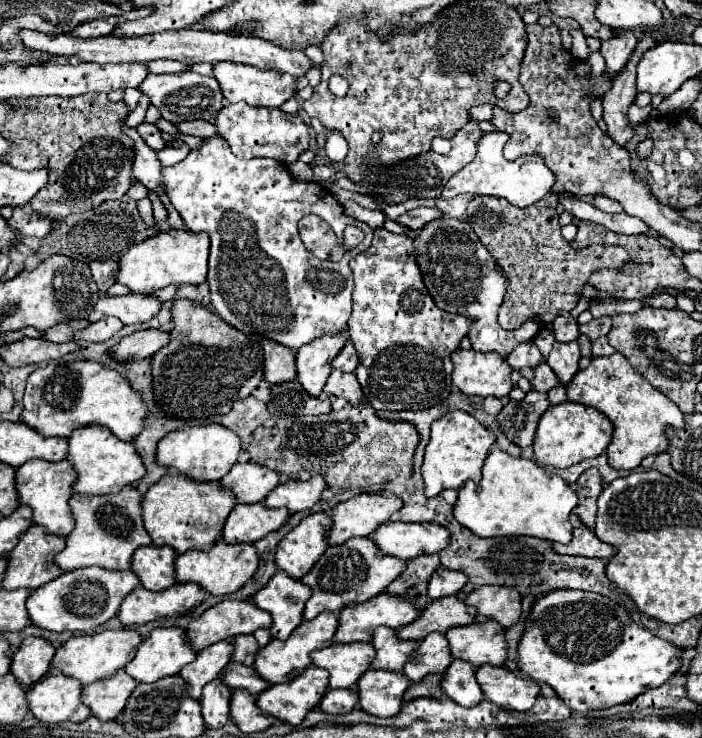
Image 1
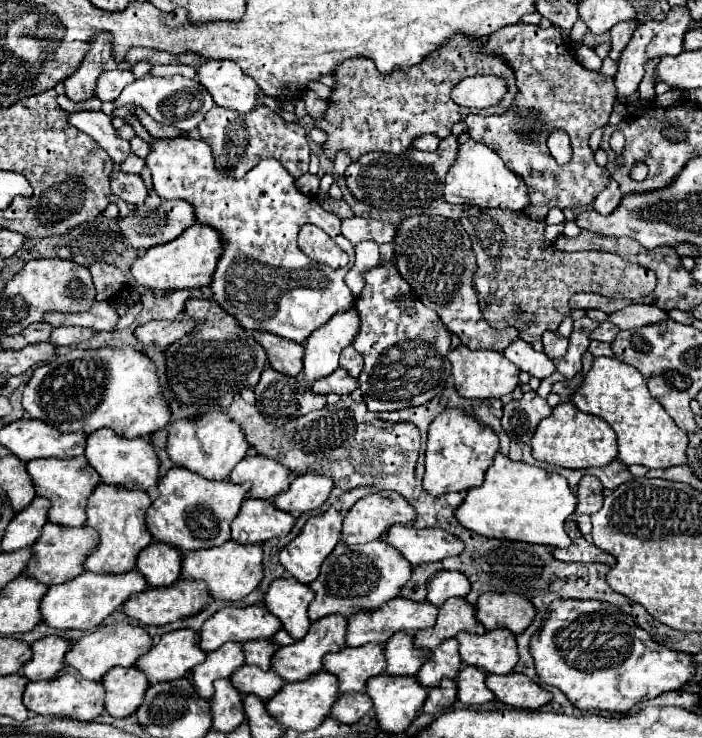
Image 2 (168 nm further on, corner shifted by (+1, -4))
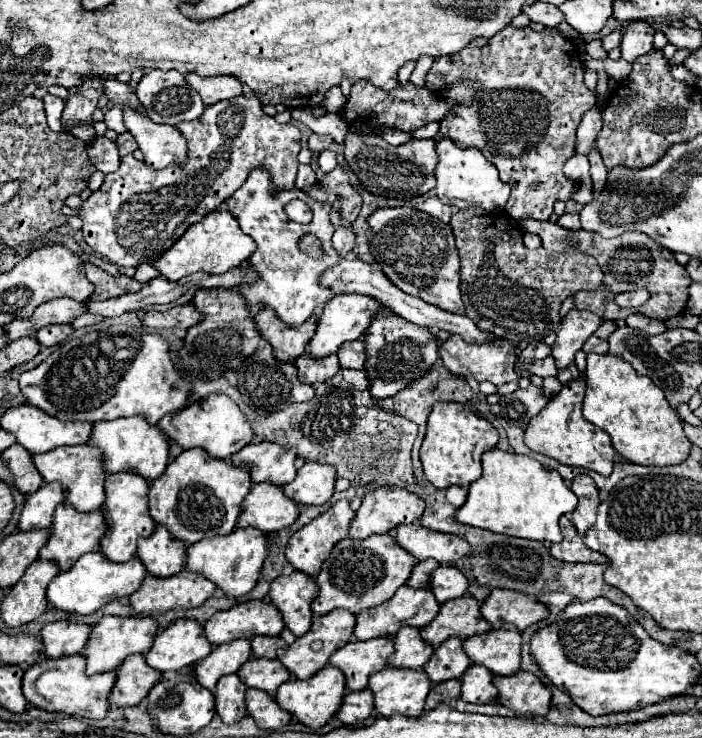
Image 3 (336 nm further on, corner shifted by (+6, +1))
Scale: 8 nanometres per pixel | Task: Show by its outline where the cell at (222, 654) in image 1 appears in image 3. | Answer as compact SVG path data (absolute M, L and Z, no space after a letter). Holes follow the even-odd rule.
M235 639L213 647L213 653L195 665L195 677L199 685L213 691L219 677L237 673L237 669L251 657L249 639Z

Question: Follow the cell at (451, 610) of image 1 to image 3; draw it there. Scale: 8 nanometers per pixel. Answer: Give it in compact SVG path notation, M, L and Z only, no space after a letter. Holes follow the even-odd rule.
M463 595L451 601L445 601L437 613L437 617L423 627L419 633L423 641L429 645L441 645L447 637L469 637L469 635L479 635L491 631L491 625L481 617L479 613L481 603L471 597Z

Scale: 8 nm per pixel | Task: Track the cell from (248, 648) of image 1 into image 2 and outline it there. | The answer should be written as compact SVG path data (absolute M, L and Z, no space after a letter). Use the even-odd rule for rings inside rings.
M250 640L244 644L244 652L246 652L246 664L254 664L262 670L270 668L272 656L280 646L274 640Z

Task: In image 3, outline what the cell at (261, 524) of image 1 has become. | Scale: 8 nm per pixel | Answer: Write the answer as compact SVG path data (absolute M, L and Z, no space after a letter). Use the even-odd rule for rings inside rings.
M257 483L243 499L237 527L255 527L273 533L289 527L299 517L299 507L283 495L283 489L271 483Z

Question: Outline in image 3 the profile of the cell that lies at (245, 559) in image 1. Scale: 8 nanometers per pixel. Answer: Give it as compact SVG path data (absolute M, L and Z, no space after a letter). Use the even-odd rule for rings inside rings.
M235 529L229 535L205 539L195 545L189 545L185 567L211 579L219 589L223 589L227 597L241 597L255 587L265 557L267 557L267 545L265 545L265 537L261 531Z

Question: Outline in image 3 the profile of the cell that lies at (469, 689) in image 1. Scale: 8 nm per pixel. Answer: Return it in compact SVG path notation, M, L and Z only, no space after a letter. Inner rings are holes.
M471 665L461 677L461 699L471 703L487 703L497 697L493 673L483 665Z

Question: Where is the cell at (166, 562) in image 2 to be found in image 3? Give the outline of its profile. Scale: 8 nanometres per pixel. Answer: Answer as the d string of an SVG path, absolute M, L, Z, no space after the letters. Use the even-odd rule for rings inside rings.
M161 525L149 537L139 539L137 557L143 561L145 569L155 577L171 577L183 569L187 543L169 535Z

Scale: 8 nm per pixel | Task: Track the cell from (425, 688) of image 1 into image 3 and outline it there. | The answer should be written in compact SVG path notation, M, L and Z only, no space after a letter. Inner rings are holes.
M449 679L449 681L443 681L443 683L433 685L431 693L427 695L427 707L433 709L439 703L455 705L455 701L459 699L459 687L461 687L461 681L459 679Z

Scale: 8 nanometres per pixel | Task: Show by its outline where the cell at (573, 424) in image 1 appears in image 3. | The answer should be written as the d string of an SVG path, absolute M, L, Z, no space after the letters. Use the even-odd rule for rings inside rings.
M583 375L577 381L563 385L563 389L555 397L551 397L549 403L543 407L543 413L539 413L539 417L531 419L529 425L525 427L525 445L531 451L543 453L563 465L585 467L585 469L593 469L601 475L611 475L613 461L615 461L615 449L613 449L607 433L603 429L595 427L593 423L589 423L581 415L583 393L585 393Z

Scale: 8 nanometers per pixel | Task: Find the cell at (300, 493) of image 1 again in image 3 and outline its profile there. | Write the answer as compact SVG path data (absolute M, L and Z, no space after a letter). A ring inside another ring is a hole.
M305 463L283 493L299 505L323 505L333 493L335 469L323 463Z

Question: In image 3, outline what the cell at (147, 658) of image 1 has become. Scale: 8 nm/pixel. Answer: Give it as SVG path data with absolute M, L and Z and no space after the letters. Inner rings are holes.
M177 619L167 629L155 635L151 651L145 655L147 665L165 673L179 671L211 653L203 627L193 619Z

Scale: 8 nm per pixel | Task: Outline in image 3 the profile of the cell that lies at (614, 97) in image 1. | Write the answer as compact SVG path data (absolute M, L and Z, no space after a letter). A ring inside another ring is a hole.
M635 21L625 27L621 41L621 57L633 63L643 53L653 51L653 33L655 29L647 21Z

